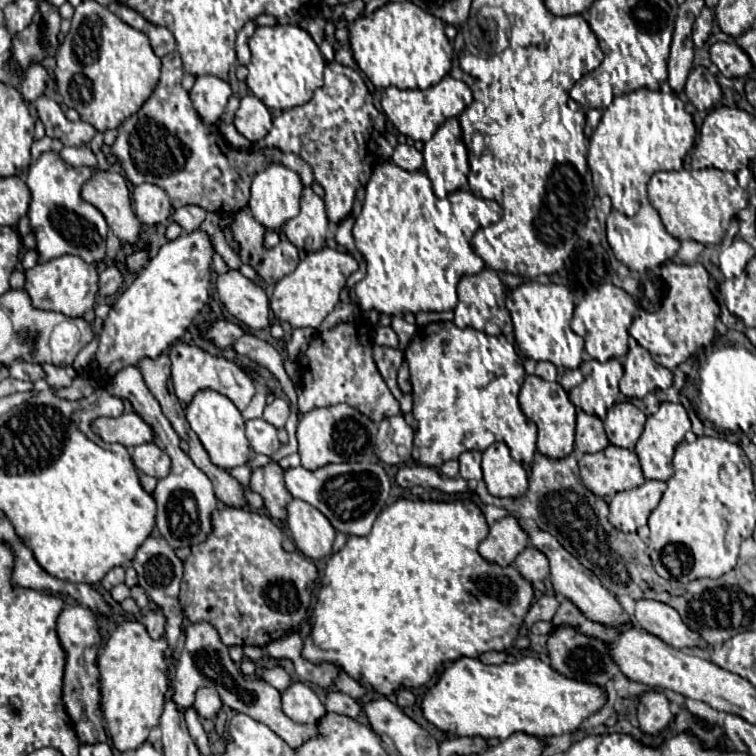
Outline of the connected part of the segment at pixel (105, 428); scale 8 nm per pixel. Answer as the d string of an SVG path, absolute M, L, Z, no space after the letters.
M123 413L121 417L109 419L99 417L93 421L93 431L101 435L105 443L121 443L127 449L143 443L151 443L155 437L155 431L151 425L147 425L137 413Z

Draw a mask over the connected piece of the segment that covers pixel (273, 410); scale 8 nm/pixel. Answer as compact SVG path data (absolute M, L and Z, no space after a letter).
M277 397L271 405L267 405L265 413L263 413L263 419L267 423L271 423L273 427L277 427L277 429L285 427L287 417L289 417L289 401L281 399L281 397Z

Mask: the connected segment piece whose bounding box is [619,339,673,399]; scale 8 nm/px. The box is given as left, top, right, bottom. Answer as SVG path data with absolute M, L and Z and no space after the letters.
M631 339L629 353L623 363L623 377L619 381L625 397L643 399L647 393L672 386L673 374L667 368L655 363L651 355Z

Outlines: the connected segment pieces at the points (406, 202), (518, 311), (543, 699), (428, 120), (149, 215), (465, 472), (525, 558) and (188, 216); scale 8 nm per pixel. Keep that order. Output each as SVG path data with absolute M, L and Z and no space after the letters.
M391 161L377 165L371 179L365 183L363 211L361 215L357 215L353 225L355 247L363 253L365 261L369 261L367 275L355 285L359 309L361 311L375 309L387 315L403 315L407 311L419 313L419 311L455 309L457 305L455 289L459 279L463 275L475 275L485 269L483 259L473 253L467 239L471 239L477 229L485 228L493 221L499 221L501 215L503 209L497 205L497 201L475 197L471 191L455 191L444 199L433 197L431 181L423 171L405 171Z
M525 281L505 295L505 307L511 313L515 327L515 341L525 357L535 361L551 361L557 367L575 369L583 361L583 339L569 327L573 315L573 295L565 285Z
M459 657L443 671L439 681L427 689L421 711L437 729L459 737L481 735L485 739L507 739L519 731L535 737L551 737L577 729L581 721L599 711L605 701L605 689L563 679L563 675L537 657L523 657L515 663L501 665L485 665L479 659Z
M445 75L437 85L421 91L421 89L407 89L401 91L397 87L387 87L381 99L383 111L389 117L389 121L407 137L415 139L415 141L429 141L433 137L433 133L449 119L455 117L459 113L463 113L463 109L473 101L471 97L471 89L463 83L453 79L451 75Z
M141 183L133 187L133 211L139 217L139 221L147 225L157 225L169 221L171 203L161 187Z
M465 451L459 455L457 459L461 463L461 477L465 481L481 481L483 473L481 473L481 451Z
M533 545L525 547L525 551L521 551L517 555L517 559L513 561L513 565L531 583L533 581L543 581L549 575L549 561L547 561L547 557L539 549L535 549Z
M187 205L187 207L181 207L181 209L175 209L173 211L173 221L179 223L183 227L183 231L191 233L195 229L199 229L199 225L203 223L205 219L205 213L201 207L195 207L195 205Z

